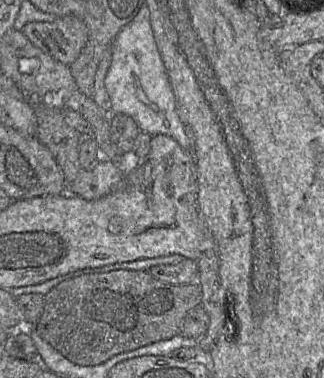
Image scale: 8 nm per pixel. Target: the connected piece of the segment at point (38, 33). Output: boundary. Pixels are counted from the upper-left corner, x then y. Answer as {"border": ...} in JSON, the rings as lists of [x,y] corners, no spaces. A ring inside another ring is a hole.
{"border":[[[75,16],[57,17],[52,22],[29,22],[21,31],[34,46],[68,66],[78,58],[88,39],[85,23]]]}

